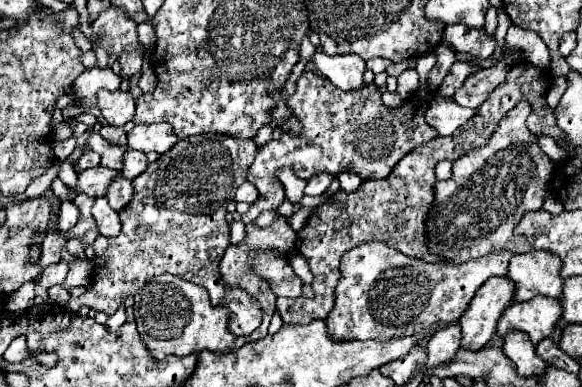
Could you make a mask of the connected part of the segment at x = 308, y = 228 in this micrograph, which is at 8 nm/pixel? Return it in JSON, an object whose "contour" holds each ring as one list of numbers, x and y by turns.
{"contour":[[519,61,511,67,507,81,501,83,491,97,477,109,475,119,467,121,449,137,435,137,433,141,415,147,411,155,395,165,391,175,383,181,363,181,355,193,337,191,329,201,315,207,307,225,297,231,297,251,307,259,313,273,313,299,277,299,277,309,285,323,309,323,313,319,325,319,335,305,335,287,341,277,339,259,345,251,363,241,383,241,389,247,395,247,399,253,421,259,427,253,427,235,423,235,423,219,427,219,427,211,431,211,433,203,433,185,435,185,435,163,441,159,459,159,471,149,485,147,491,135,497,131,497,123,501,117,515,107,519,101,529,101,533,105,529,117,531,133,551,135,555,141,561,137,555,127,553,109,545,103,545,93,549,89,551,75,545,69,531,65,529,61]]}

